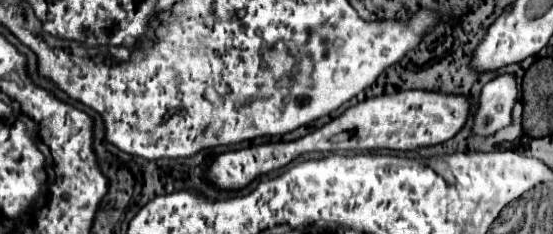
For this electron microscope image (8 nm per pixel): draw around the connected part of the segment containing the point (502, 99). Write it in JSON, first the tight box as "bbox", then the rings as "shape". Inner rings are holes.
{"bbox":[471,75,519,137],"shape":[[[497,75],[495,79],[491,79],[479,93],[477,111],[473,113],[471,135],[489,137],[489,135],[495,135],[499,129],[507,127],[511,123],[511,111],[517,101],[517,93],[519,91],[517,91],[517,83],[515,83],[515,75]]]}

